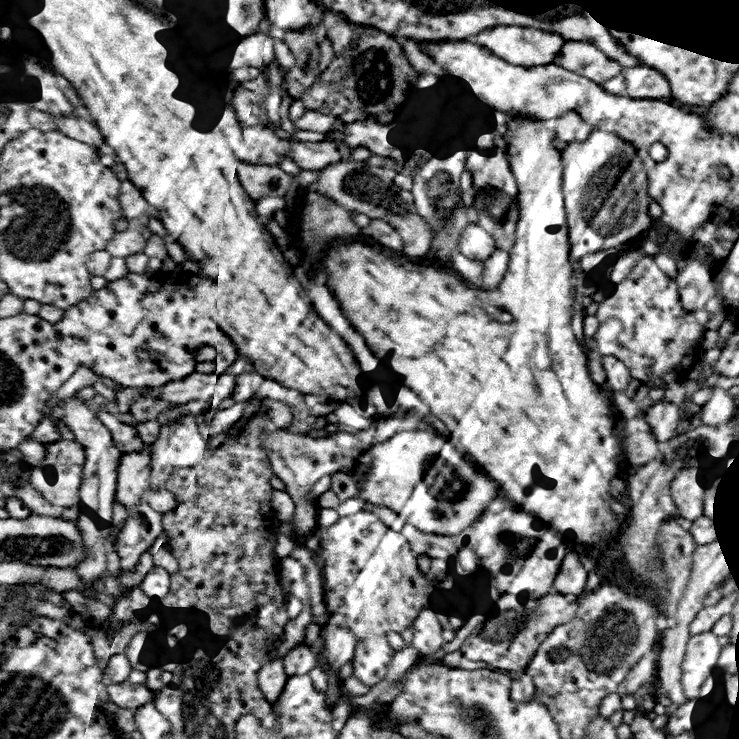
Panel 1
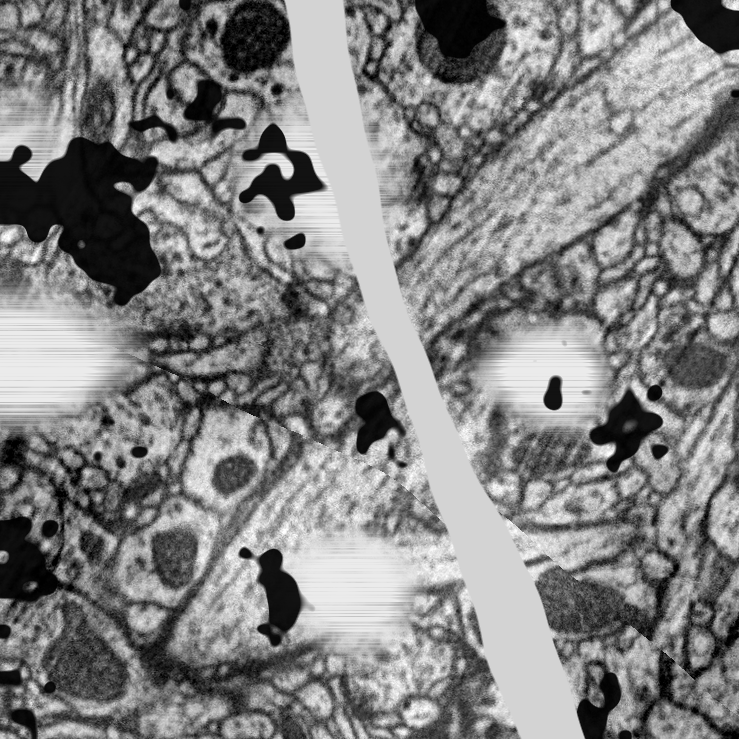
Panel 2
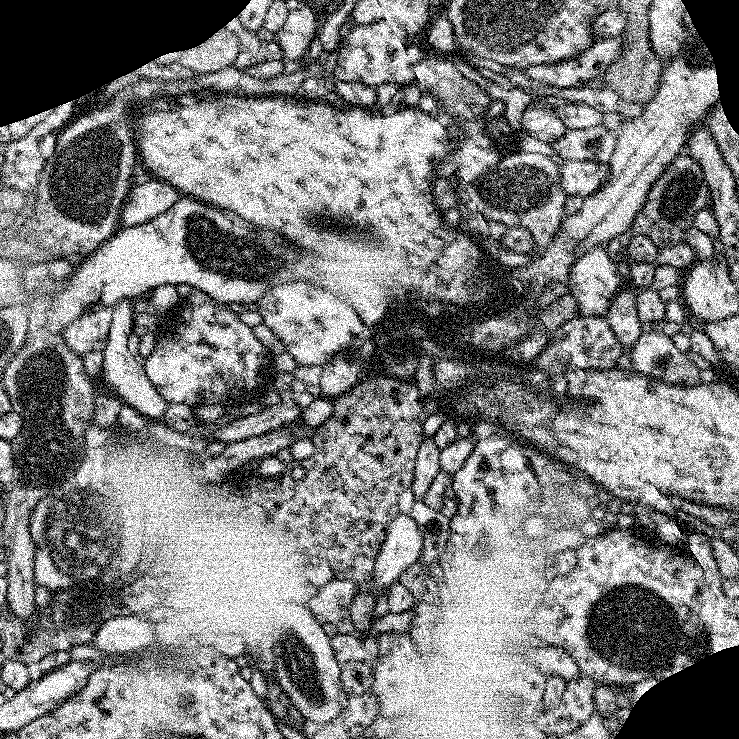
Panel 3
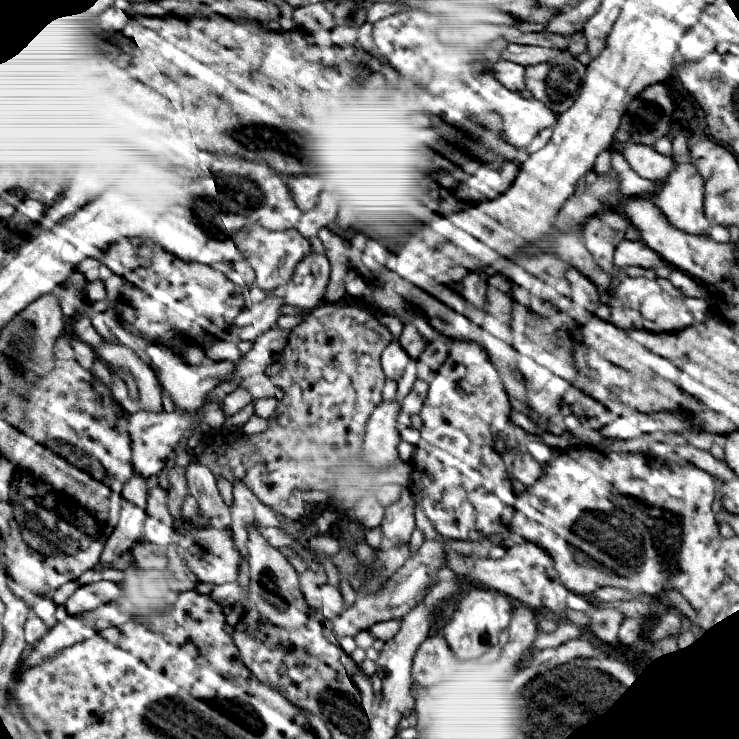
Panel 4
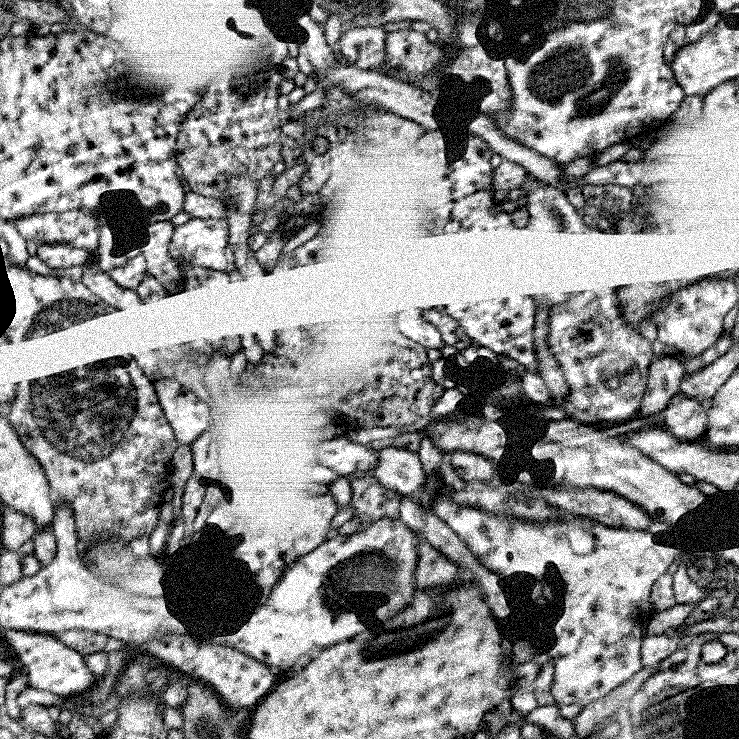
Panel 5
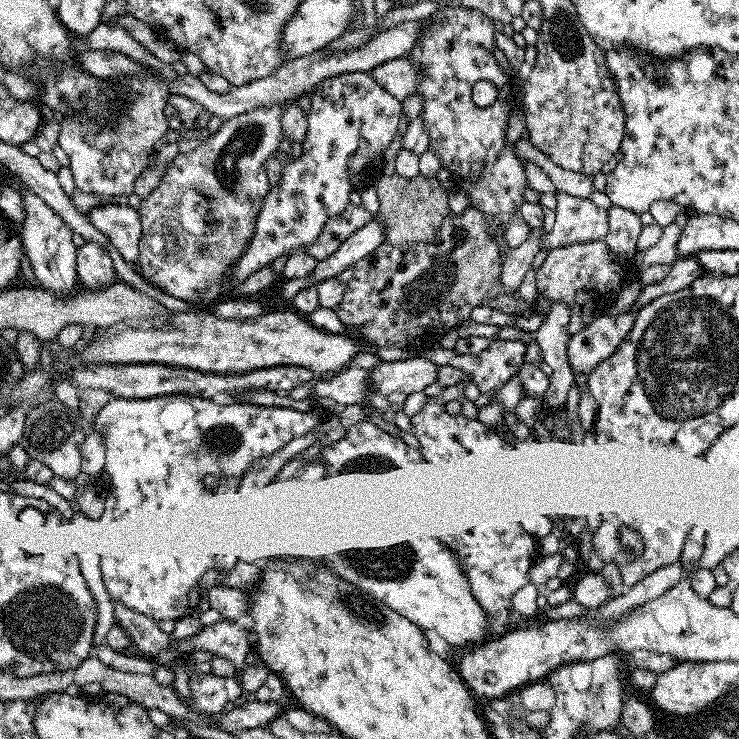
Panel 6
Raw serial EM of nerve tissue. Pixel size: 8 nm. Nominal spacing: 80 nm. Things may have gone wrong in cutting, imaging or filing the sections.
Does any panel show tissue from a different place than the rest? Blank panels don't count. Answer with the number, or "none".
none

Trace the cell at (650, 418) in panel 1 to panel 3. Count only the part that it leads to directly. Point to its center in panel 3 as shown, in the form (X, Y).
(294, 36)

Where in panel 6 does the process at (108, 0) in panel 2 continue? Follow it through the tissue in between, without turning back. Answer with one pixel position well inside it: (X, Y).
(723, 135)

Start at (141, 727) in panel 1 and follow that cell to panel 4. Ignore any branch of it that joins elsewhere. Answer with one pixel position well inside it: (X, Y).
(95, 594)

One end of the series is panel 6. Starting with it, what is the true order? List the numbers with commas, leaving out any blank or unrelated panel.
6, 5, 4, 3, 2, 1

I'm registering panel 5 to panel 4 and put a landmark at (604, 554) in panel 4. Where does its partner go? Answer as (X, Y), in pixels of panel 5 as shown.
(554, 65)

